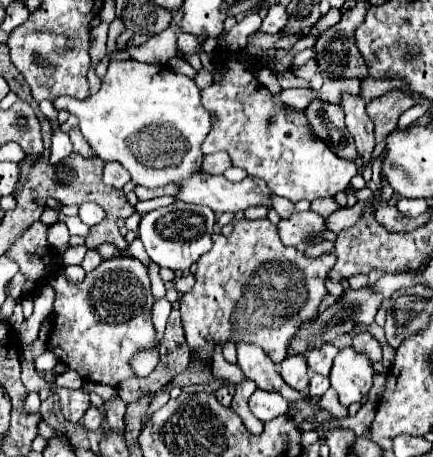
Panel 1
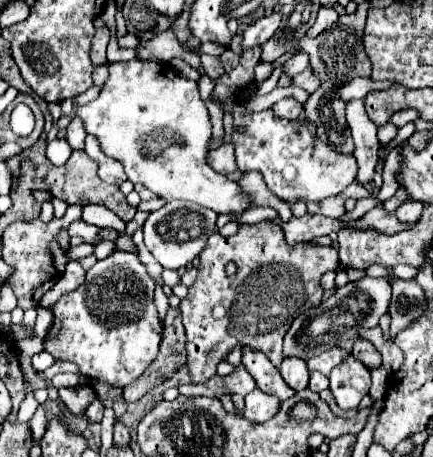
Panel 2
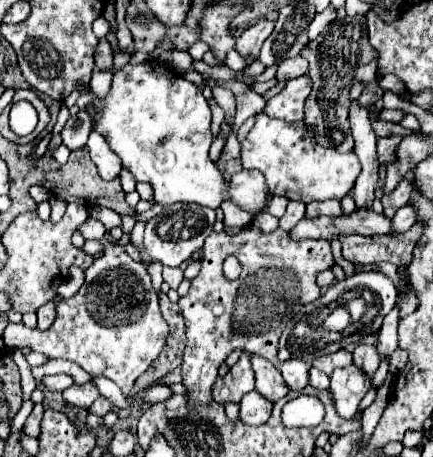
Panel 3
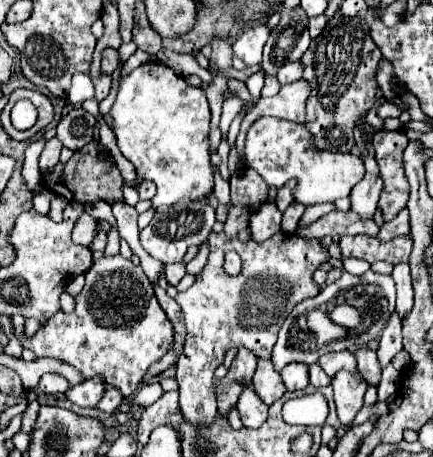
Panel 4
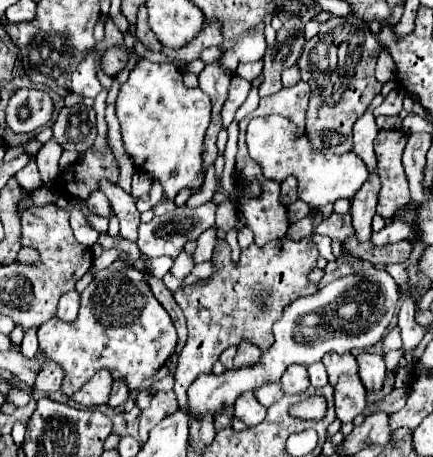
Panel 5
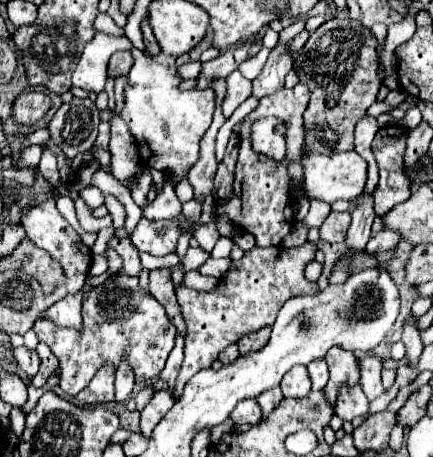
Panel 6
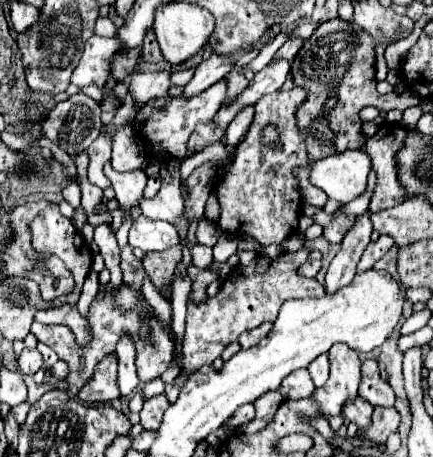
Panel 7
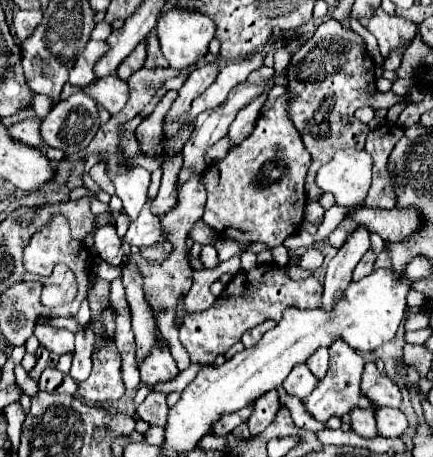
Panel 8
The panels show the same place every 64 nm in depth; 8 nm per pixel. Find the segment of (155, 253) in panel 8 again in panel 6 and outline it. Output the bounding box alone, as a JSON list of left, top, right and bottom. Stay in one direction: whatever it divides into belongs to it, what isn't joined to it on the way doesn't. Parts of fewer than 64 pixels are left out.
[150,270,186,336]

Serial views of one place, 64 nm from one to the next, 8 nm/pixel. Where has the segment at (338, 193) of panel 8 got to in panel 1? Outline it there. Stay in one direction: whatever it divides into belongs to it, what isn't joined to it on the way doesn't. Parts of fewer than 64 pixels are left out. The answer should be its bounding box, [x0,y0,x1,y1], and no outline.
[200,50,358,204]

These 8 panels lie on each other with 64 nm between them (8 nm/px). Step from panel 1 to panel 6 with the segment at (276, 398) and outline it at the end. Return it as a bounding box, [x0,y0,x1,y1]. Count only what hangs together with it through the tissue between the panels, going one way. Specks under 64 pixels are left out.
[230,400,262,424]

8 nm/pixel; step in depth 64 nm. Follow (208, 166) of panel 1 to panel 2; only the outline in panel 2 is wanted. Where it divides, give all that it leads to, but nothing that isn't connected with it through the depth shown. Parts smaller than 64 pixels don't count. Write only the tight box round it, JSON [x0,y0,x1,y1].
[208,146,238,174]

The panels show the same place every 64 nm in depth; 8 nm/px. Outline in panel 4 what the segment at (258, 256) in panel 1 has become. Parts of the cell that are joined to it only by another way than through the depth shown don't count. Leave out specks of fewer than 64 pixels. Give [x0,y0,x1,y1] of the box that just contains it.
[176,232,330,424]

